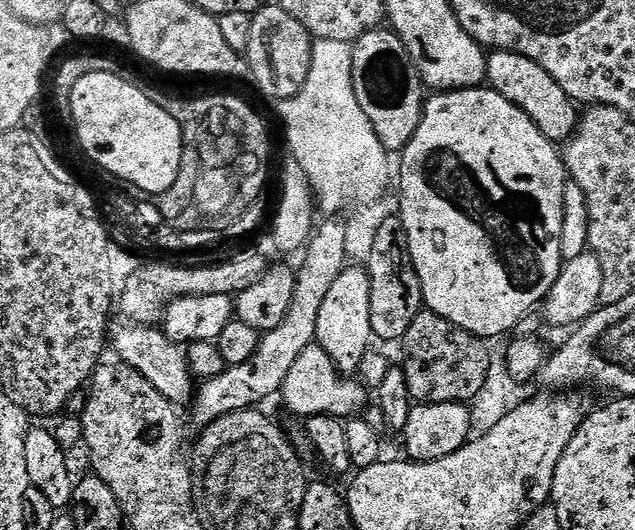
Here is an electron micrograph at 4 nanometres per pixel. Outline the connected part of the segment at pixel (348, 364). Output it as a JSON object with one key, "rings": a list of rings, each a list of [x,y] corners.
{"rings":[[[352,264],[333,283],[322,309],[318,312],[316,329],[317,345],[332,358],[336,369],[343,375],[357,373],[363,354],[370,349],[374,338],[370,324],[370,300],[372,299],[372,282],[365,267]]]}

